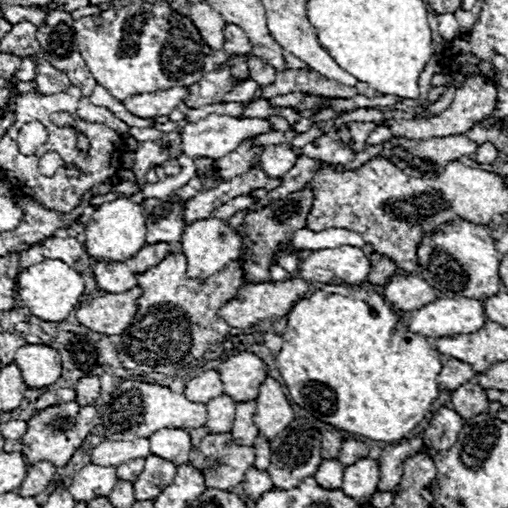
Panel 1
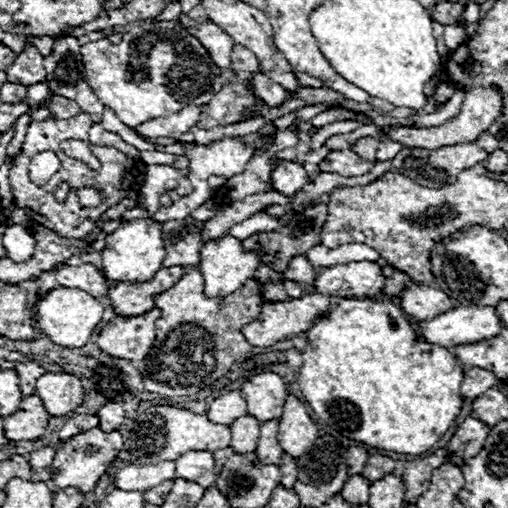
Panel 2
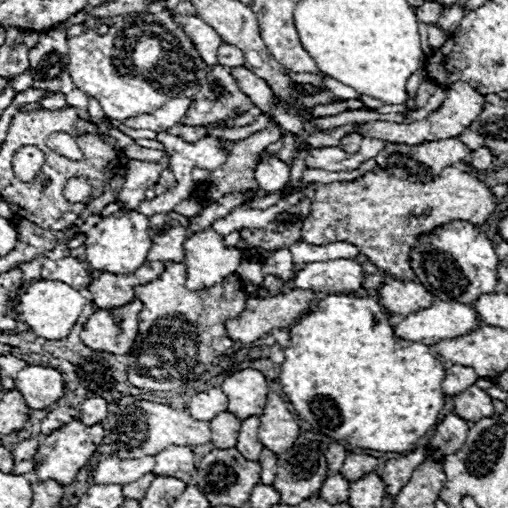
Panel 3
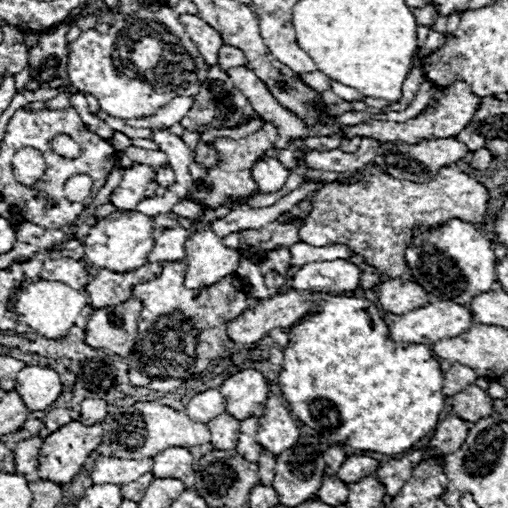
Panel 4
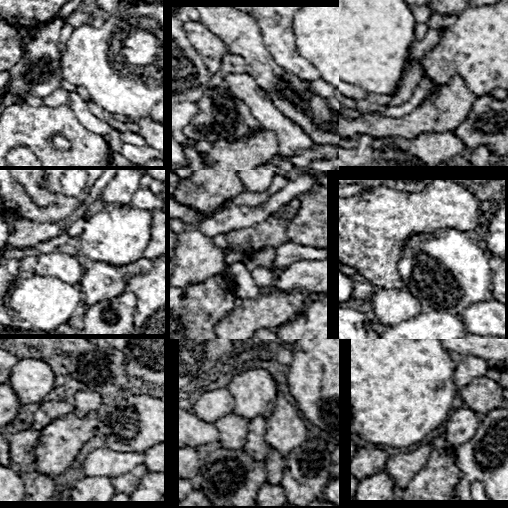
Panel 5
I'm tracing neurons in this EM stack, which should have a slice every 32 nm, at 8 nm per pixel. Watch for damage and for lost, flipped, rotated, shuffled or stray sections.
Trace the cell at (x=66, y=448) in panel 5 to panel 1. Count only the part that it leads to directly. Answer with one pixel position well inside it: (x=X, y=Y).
(x=53, y=435)

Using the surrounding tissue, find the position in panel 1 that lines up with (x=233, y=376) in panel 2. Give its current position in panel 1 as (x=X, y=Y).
(x=210, y=357)

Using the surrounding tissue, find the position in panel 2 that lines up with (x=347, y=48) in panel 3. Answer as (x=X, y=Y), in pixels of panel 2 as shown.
(x=362, y=52)

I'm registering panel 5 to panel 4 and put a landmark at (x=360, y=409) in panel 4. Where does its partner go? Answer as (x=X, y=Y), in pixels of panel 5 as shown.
(x=372, y=400)

